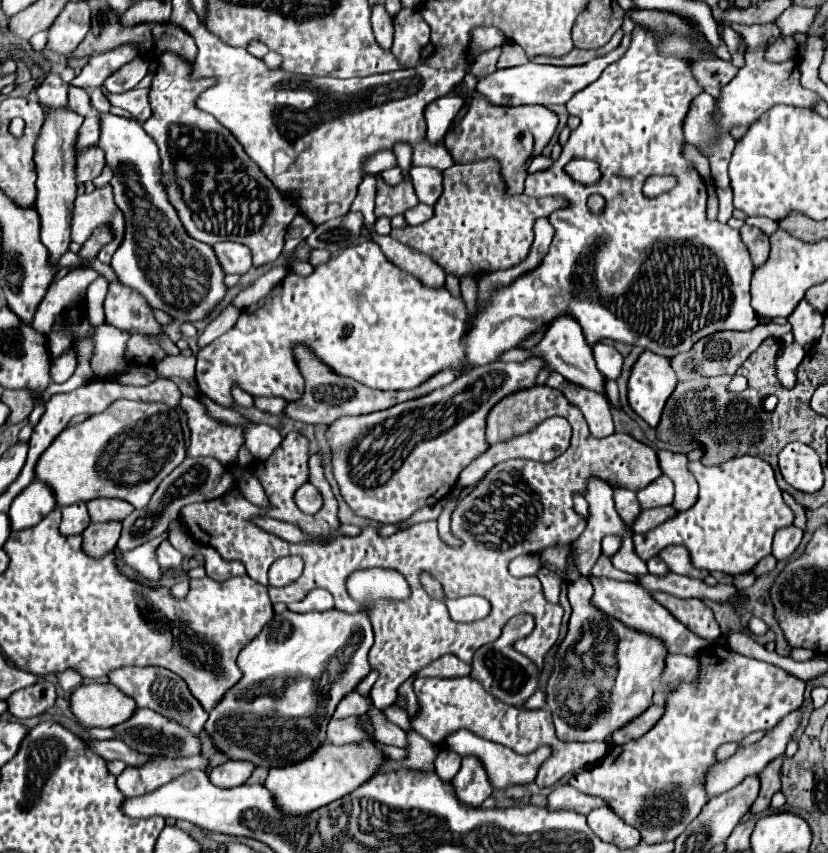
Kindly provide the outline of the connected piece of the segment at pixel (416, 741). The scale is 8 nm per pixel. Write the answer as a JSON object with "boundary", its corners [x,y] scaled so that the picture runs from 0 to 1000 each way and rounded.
{"boundary":[[[500,856],[490,859],[493,866],[492,887],[487,893],[477,893],[477,891],[467,891],[467,896],[463,898],[460,905],[472,905],[479,900],[499,900],[499,903],[513,903],[513,905],[523,905],[523,891],[530,884],[530,876],[516,869]]]}

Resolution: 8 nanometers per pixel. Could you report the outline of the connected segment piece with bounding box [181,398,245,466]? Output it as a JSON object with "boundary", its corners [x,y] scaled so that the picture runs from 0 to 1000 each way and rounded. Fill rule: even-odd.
{"boundary":[[[223,467],[223,474],[219,474],[219,478],[228,488],[231,505],[226,535],[257,535],[272,546],[284,544],[286,530],[296,518],[293,502],[279,502],[279,497],[250,488],[250,481],[238,467]]]}

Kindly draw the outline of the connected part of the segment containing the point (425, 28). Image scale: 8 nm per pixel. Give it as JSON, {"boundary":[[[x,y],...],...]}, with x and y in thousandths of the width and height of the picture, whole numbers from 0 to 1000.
{"boundary":[[[486,11],[476,21],[475,56],[477,67],[489,79],[501,79],[508,68],[508,56],[518,49],[518,28],[501,11]]]}

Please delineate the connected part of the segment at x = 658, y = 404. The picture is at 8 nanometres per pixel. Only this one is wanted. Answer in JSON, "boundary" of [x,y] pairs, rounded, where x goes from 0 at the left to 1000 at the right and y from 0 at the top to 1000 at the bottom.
{"boundary":[[[779,410],[764,429],[760,443],[760,474],[784,497],[793,499],[806,467],[818,453],[810,422]]]}

